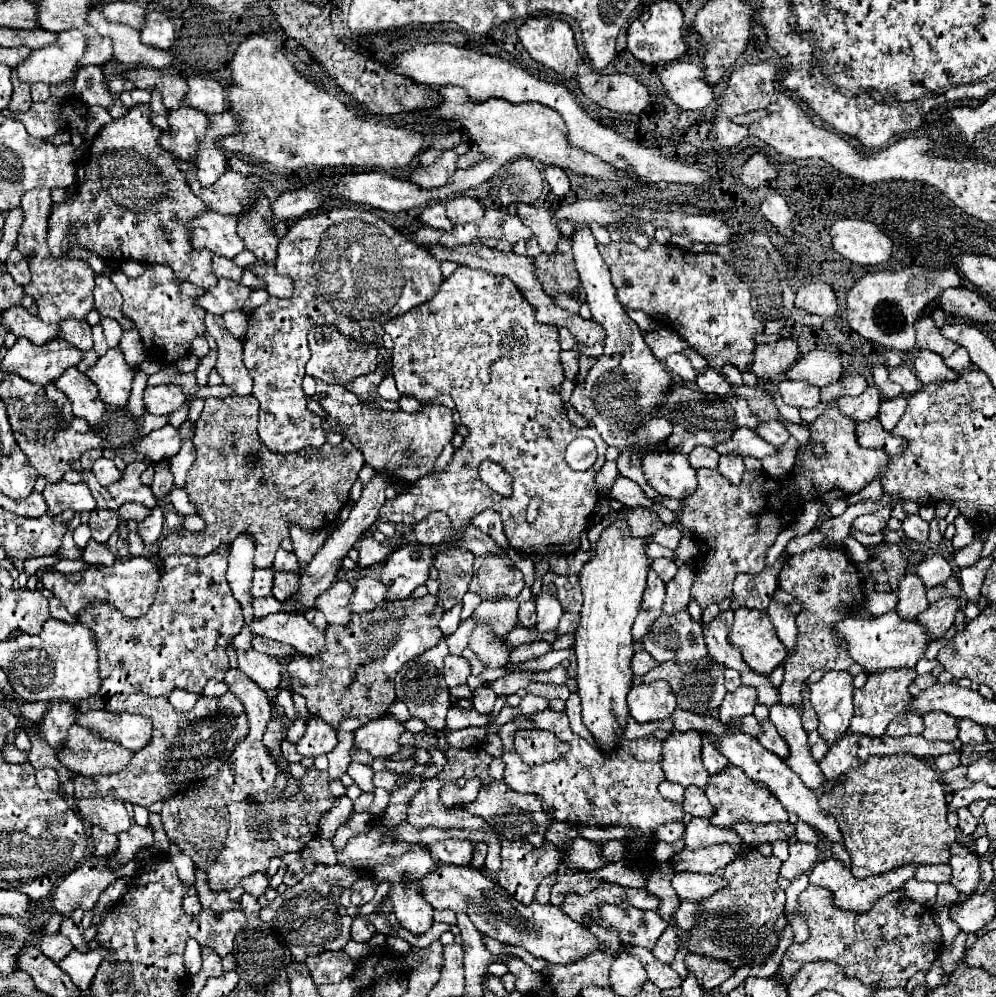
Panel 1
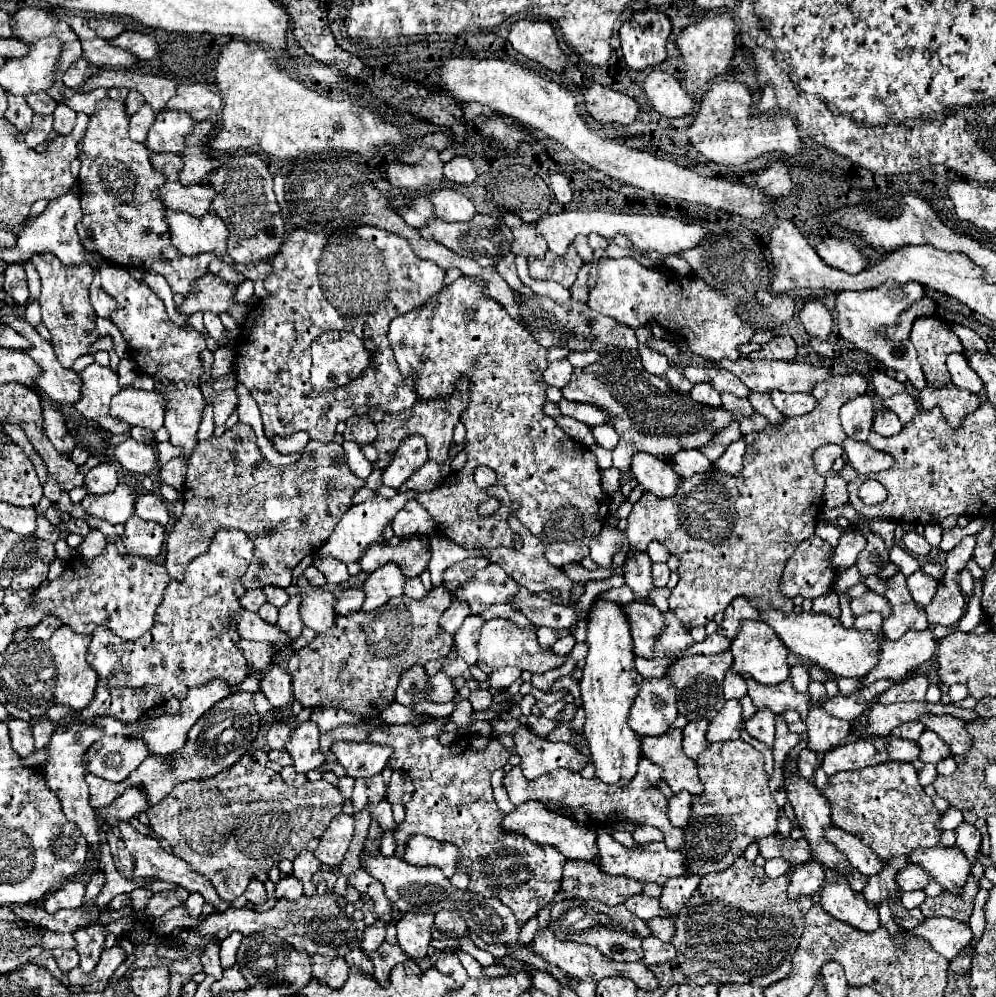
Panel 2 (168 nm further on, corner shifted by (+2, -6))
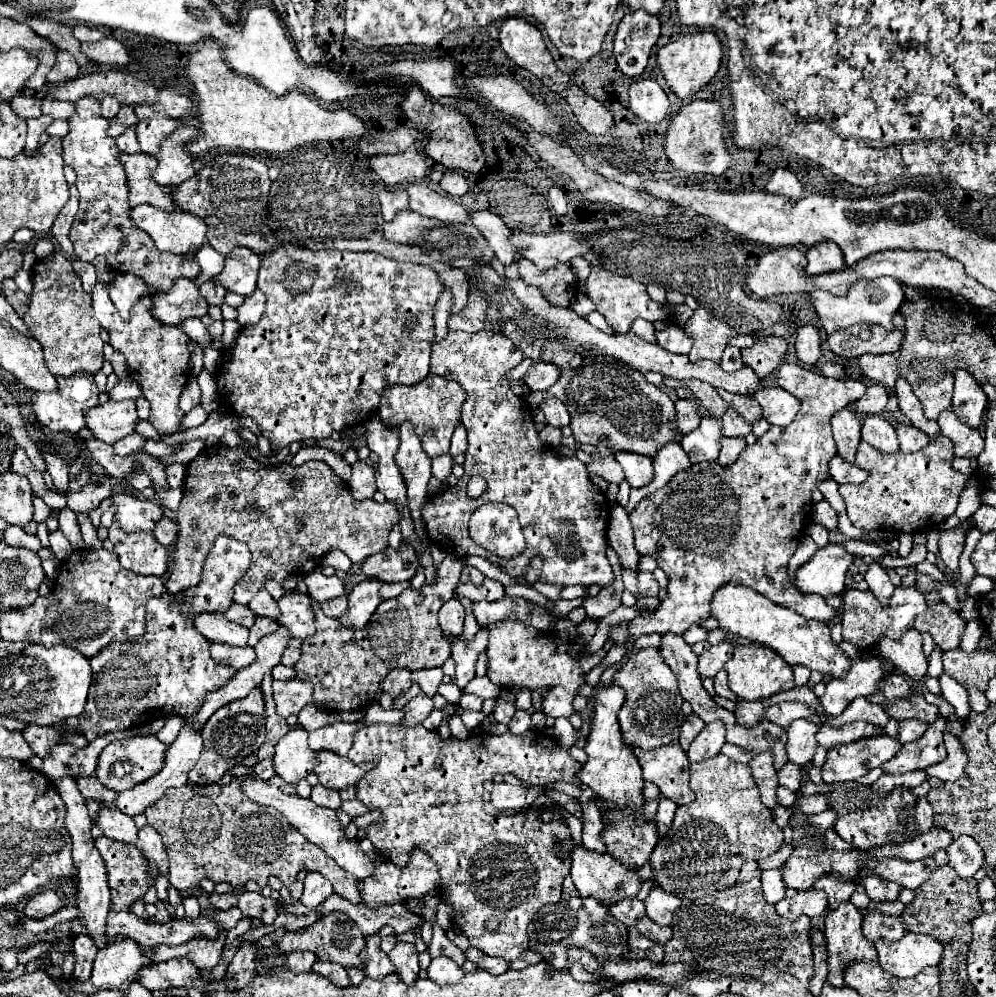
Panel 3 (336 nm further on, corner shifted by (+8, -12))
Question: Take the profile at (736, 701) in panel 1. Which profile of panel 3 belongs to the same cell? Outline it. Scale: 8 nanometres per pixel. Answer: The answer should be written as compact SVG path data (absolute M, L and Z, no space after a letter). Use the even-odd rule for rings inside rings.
M719 722L707 724L697 734L697 738L691 742L691 746L687 750L689 762L703 762L707 758L717 756L723 744L725 744L725 728L723 728L723 724L719 724Z

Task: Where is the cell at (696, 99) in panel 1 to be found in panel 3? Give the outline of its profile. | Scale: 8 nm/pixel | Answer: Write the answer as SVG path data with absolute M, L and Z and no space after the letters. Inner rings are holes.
M635 80L629 86L629 108L649 124L663 122L671 112L669 98L655 80Z

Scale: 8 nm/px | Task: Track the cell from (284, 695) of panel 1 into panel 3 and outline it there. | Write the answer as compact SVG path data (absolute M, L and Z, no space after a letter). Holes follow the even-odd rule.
M377 724L377 726L369 726L369 728L361 728L357 734L355 734L355 742L353 742L353 750L349 752L349 760L351 762L375 762L375 768L367 772L367 776L361 778L359 784L355 784L357 788L357 800L361 800L369 812L371 810L379 810L381 812L381 818L373 824L367 826L365 830L365 838L371 840L371 844L375 846L375 850L379 850L389 862L393 862L395 866L399 868L405 868L409 864L409 856L415 848L423 850L435 864L437 864L437 870L439 870L439 894L449 898L451 906L453 906L453 928L459 930L461 934L465 934L471 942L471 946L479 948L481 952L485 952L487 956L495 956L495 958L503 958L505 962L513 962L515 958L519 958L525 950L527 950L527 924L531 922L531 918L535 916L535 912L545 906L545 904L557 904L561 900L561 884L563 884L563 878L569 874L571 870L571 856L569 856L569 850L573 848L573 838L571 838L571 832L569 832L569 826L563 818L553 818L551 822L543 822L541 820L541 808L545 806L531 806L527 812L521 812L521 814L513 814L513 816L491 816L483 810L483 784L487 780L491 780L495 774L515 774L519 776L519 779L523 780L525 784L551 784L551 782L569 782L569 784L579 784L579 770L583 768L581 762L573 760L569 756L569 752L565 748L561 748L555 740L539 740L539 736L533 732L533 730L527 730L523 734L513 734L513 732L505 732L501 736L491 736L491 734L475 734L467 740L457 740L457 738L449 738L449 740L443 740L439 736L439 732L427 732L423 726L415 726L415 728L399 728L399 726L387 726L387 724ZM553 826L561 826L561 858L559 858L559 850L557 850L557 832ZM493 918L497 920L497 932L489 932L485 928L485 922Z

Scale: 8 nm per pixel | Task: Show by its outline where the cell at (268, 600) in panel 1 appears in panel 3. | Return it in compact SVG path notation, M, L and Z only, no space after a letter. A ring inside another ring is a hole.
M263 616L255 618L255 624L249 628L249 640L247 640L247 644L255 646L263 636L275 632L275 628L279 628L279 624L275 624L275 620L263 618Z

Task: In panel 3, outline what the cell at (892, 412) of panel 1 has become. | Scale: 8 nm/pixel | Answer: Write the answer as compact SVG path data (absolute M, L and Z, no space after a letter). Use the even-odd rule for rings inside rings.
M881 414L865 416L863 426L861 426L861 440L885 454L899 450L899 440L897 440L895 428Z

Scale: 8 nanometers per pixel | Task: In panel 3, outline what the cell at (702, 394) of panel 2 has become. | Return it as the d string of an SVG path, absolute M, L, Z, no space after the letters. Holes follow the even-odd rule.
M677 400L675 402L675 422L669 424L675 432L679 434L687 434L695 428L695 424L699 424L699 414L697 414L697 400Z

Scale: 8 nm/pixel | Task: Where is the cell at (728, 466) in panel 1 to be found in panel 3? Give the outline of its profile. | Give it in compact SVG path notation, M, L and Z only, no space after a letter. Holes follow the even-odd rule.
M721 438L721 452L717 462L721 466L731 466L745 446L745 438Z

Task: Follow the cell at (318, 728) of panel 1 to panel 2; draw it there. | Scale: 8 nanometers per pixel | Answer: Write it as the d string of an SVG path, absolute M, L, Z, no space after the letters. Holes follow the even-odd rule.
M303 722L293 730L285 750L291 754L297 772L307 774L309 770L315 770L325 762L325 754L319 746L319 736L321 732L313 722Z

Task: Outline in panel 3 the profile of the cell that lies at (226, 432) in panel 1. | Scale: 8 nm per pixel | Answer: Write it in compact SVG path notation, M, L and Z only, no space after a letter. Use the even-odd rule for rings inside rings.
M217 444L217 446L211 446L211 448L205 448L193 462L189 462L187 466L187 478L185 478L185 484L183 484L183 500L181 500L181 506L177 510L177 524L179 524L179 538L177 538L177 544L175 548L171 550L171 558L173 558L173 564L171 564L171 572L169 572L169 580L167 580L167 588L171 594L177 594L185 588L191 588L191 586L197 586L199 580L201 580L201 570L203 570L203 564L205 564L205 558L213 546L213 540L219 536L219 534L225 534L225 536L231 536L243 544L249 546L251 550L251 566L249 570L245 572L245 576L241 578L239 584L235 584L235 596L233 600L237 604L247 604L263 586L269 578L275 578L277 582L283 582L289 574L307 574L307 572L313 572L315 568L321 566L321 560L325 558L325 554L329 554L331 550L341 550L345 552L351 562L363 562L367 556L371 554L377 554L381 552L385 546L387 546L387 536L389 536L389 530L391 526L399 522L399 514L397 510L393 508L391 502L383 502L383 504L377 504L375 500L365 500L365 502L355 502L351 492L349 492L349 486L339 478L335 476L335 472L331 472L331 468L327 468L327 464L323 462L305 462L301 466L291 466L291 464L281 464L281 466L275 466L275 468L269 468L265 465L255 462L243 448L229 448L229 446L223 446L223 444Z

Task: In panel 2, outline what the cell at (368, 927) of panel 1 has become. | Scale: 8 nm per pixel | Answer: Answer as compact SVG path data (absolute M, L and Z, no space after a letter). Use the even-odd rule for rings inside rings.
M375 922L373 926L365 928L361 948L365 952L373 952L373 950L377 950L383 944L383 940L385 940L385 924L383 922Z

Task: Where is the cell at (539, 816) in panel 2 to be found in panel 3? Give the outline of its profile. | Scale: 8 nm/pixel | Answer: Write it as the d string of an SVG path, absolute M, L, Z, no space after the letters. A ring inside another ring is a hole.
M573 846L571 860L573 860L571 878L573 878L573 884L581 898L595 898L603 906L613 906L625 898L637 898L637 892L639 892L643 880L635 872L617 864L611 856L589 852L583 846Z

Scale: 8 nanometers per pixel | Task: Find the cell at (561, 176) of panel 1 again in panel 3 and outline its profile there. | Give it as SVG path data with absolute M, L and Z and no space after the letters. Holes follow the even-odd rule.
M553 186L549 190L549 198L551 198L551 204L553 204L553 210L557 214L565 214L567 212L567 196L565 196L565 190Z

